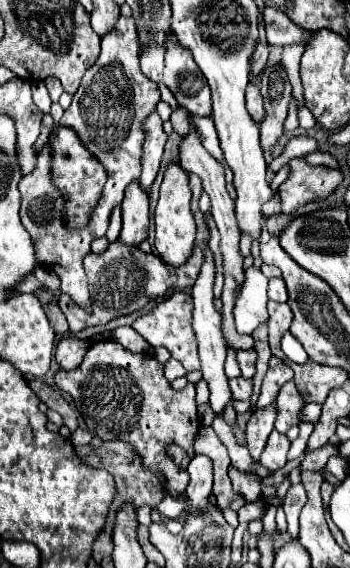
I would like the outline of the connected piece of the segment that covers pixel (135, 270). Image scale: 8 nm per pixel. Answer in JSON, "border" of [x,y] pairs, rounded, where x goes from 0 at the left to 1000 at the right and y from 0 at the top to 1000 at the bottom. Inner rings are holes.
{"border":[[[551,370],[557,387],[563,387],[563,426],[551,451],[517,468],[517,472],[489,472],[466,465],[443,447],[409,447],[386,433],[357,433],[346,426],[317,426],[311,437],[289,447],[254,444],[243,451],[243,479],[254,486],[254,514],[260,514],[260,532],[266,532],[266,553],[249,553],[231,546],[197,521],[169,525],[169,539],[180,553],[191,556],[203,585],[231,585],[249,574],[300,574],[311,563],[374,553],[403,546],[431,525],[466,521],[483,507],[529,507],[546,504],[569,482],[574,461],[580,461],[580,430],[597,423],[597,405],[580,391],[580,377],[569,370]]]}

